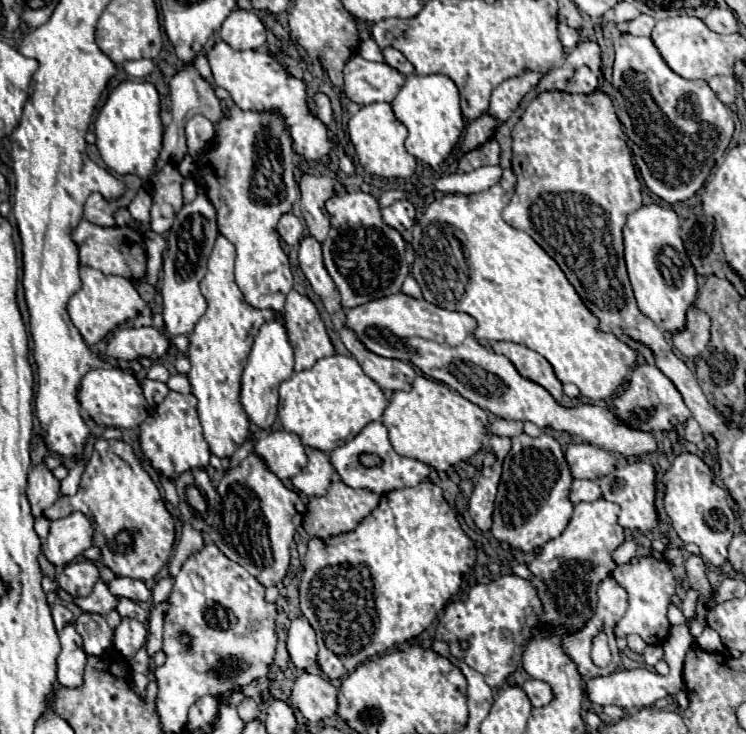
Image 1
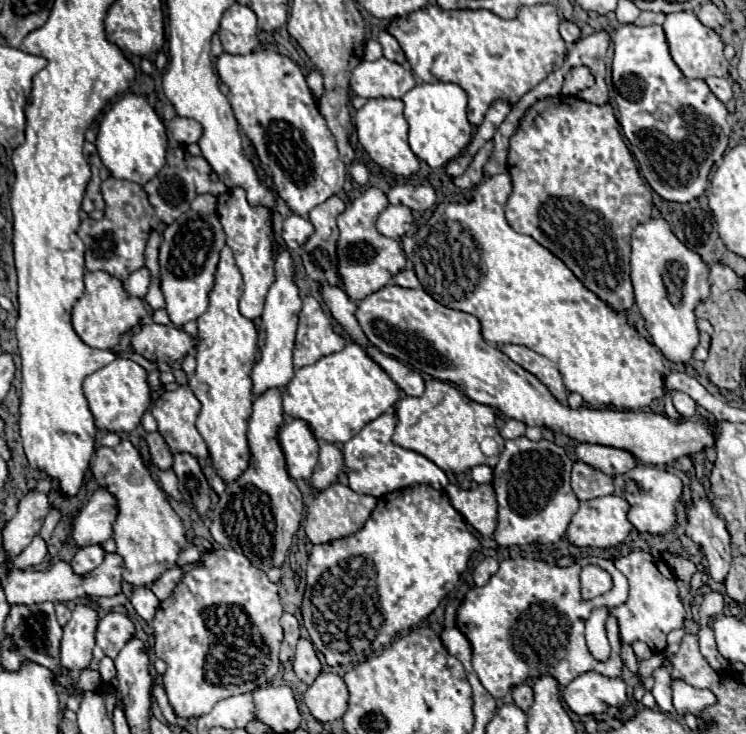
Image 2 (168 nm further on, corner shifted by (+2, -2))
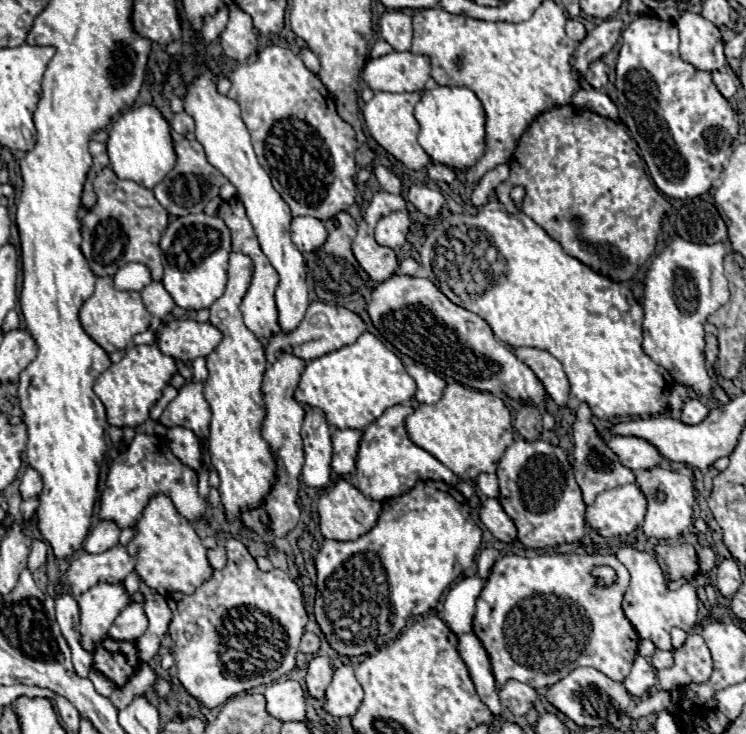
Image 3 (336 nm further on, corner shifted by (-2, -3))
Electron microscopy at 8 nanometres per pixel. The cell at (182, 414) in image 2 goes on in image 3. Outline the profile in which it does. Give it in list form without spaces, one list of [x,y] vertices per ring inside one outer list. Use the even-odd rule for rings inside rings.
[[[186,382],[178,390],[178,396],[162,412],[160,424],[164,424],[166,428],[188,428],[200,440],[206,440],[210,424],[210,406],[202,396],[202,384]]]

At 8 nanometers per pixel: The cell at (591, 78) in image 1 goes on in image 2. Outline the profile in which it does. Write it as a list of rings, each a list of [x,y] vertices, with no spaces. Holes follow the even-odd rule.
[[[579,66],[564,79],[564,83],[561,89],[562,96],[575,96],[578,91],[589,88],[595,84],[595,78],[590,69],[586,66]]]

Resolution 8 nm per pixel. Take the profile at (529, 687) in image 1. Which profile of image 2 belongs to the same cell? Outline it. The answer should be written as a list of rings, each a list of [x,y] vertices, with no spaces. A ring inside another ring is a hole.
[[[526,683],[516,685],[516,687],[512,689],[512,699],[514,699],[514,703],[516,703],[522,711],[528,711],[528,707],[532,705],[532,699],[534,699],[532,687],[526,685]]]

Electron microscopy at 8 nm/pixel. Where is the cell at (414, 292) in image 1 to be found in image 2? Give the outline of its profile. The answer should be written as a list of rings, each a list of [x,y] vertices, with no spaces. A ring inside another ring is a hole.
[[[402,269],[396,277],[394,277],[394,283],[400,285],[400,287],[418,287],[418,279],[416,279],[416,273],[414,269]]]

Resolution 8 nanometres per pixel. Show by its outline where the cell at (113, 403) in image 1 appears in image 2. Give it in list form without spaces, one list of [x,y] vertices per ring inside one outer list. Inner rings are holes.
[[[116,357],[110,365],[98,369],[96,373],[92,373],[84,379],[84,395],[94,413],[96,427],[104,429],[104,431],[112,431],[112,433],[134,431],[140,425],[142,415],[146,413],[146,409],[152,403],[148,371],[142,365],[138,365],[130,359],[120,359],[120,357]]]

